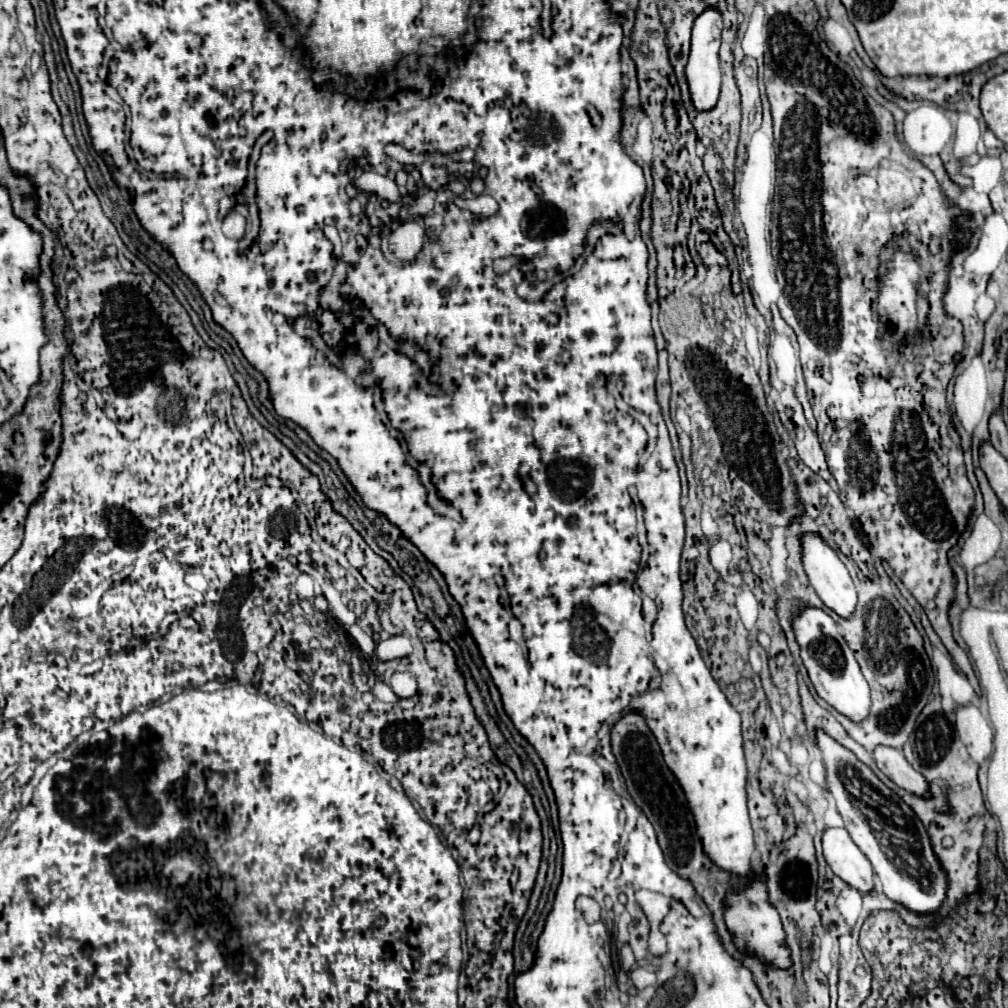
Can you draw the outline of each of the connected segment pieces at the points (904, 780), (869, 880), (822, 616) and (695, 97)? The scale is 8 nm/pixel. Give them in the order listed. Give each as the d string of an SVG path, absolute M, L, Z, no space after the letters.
M876 746L874 750L874 760L878 764L878 768L900 788L918 794L918 796L930 796L928 792L928 784L924 780L922 774L918 774L908 760L904 758L904 754L896 748L888 748L888 746Z
M826 828L822 834L822 850L832 872L846 884L860 892L874 888L872 864L844 828Z
M804 606L792 620L794 636L800 646L802 662L808 670L808 676L818 692L820 698L824 698L830 706L834 706L838 712L848 716L854 722L860 722L868 716L870 708L870 688L864 680L858 662L854 660L852 650L848 648L846 640L838 632L838 624L832 620L830 614L826 614L822 608Z
M706 8L694 22L692 28L692 50L686 64L686 80L692 98L692 106L698 112L712 110L716 100L720 98L720 62L718 62L718 48L720 48L720 34L722 34L722 18L720 12L714 8Z

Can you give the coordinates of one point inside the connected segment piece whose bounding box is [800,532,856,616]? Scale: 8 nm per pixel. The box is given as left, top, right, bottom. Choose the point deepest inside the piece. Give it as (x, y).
(827, 575)

